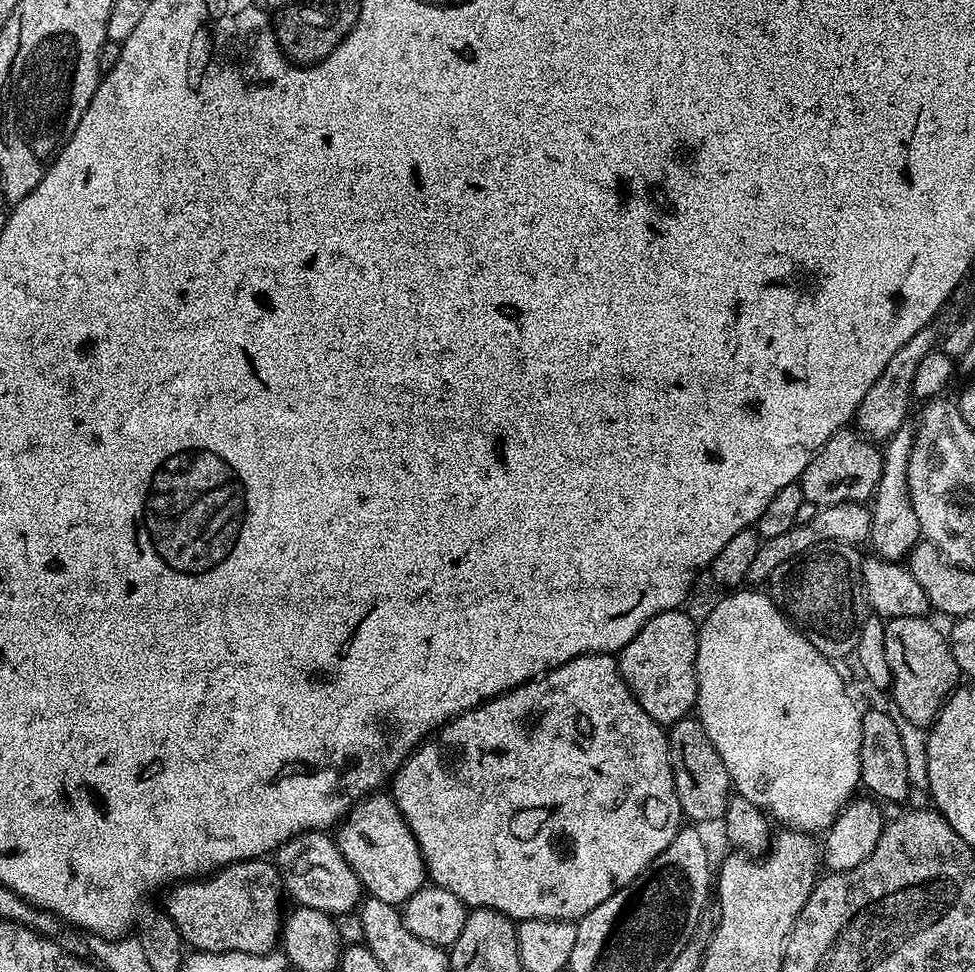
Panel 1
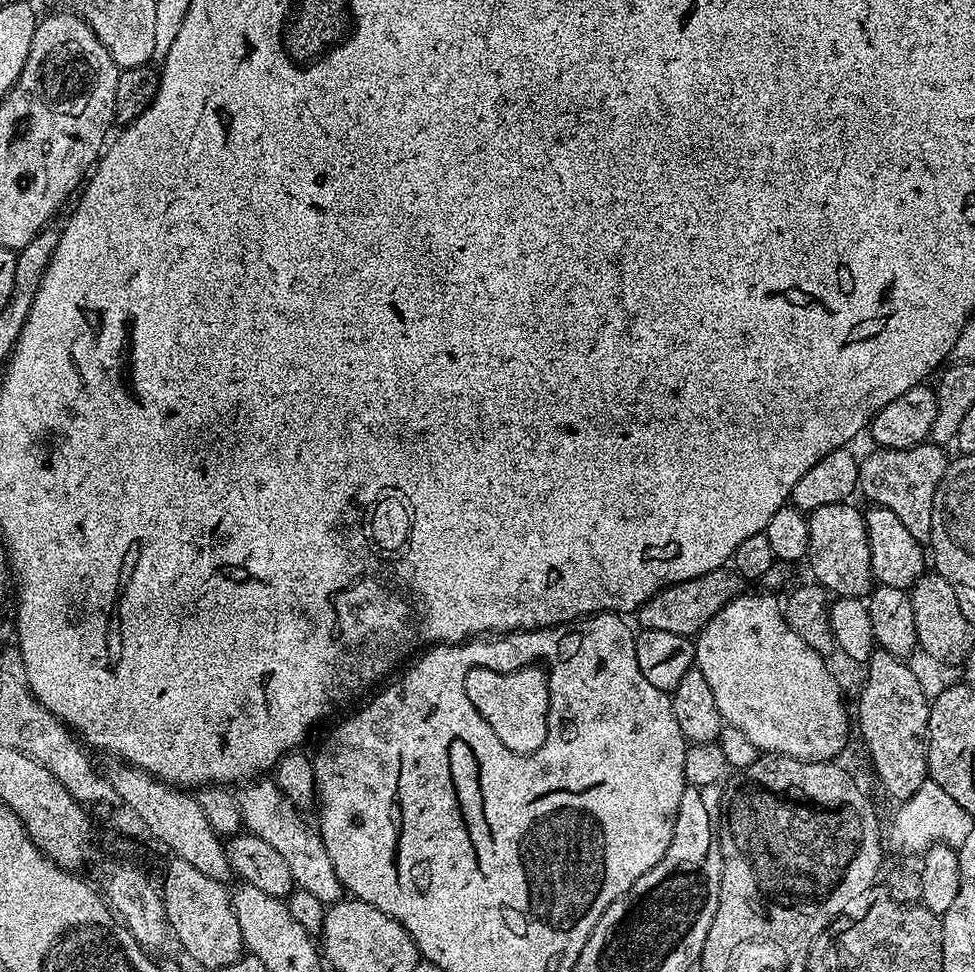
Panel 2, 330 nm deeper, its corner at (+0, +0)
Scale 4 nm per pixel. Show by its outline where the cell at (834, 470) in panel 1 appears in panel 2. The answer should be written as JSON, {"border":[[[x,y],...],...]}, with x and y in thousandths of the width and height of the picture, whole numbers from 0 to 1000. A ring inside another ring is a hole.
{"border":[[[949,455],[939,457],[935,461],[905,461],[899,460],[898,465],[891,467],[887,473],[881,474],[882,497],[880,499],[881,509],[886,509],[888,513],[899,523],[913,525],[937,549],[937,553],[945,558],[954,557],[954,537],[956,536],[956,522],[958,521],[958,508],[966,488],[972,483],[973,470],[968,470],[969,462],[965,458]]]}

